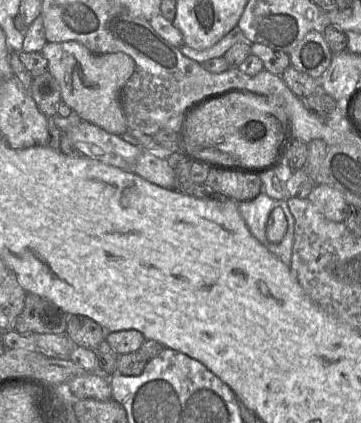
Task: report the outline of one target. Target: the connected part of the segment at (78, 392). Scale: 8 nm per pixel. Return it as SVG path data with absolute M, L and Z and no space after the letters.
M85 374L70 379L66 386L72 399L94 399L108 401L112 399L112 387L109 378L103 374Z

